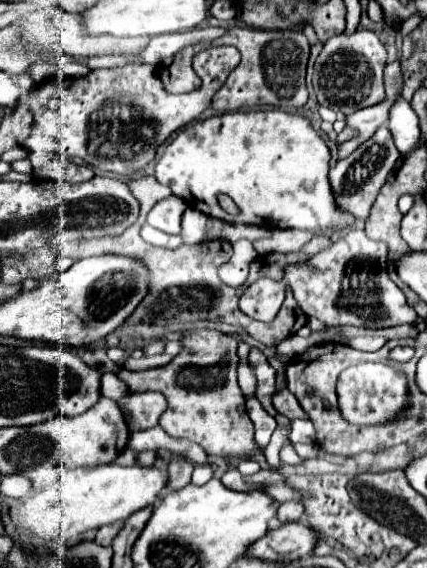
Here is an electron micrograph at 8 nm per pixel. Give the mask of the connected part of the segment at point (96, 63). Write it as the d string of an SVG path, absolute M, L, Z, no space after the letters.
M93 58L87 66L91 68L91 70L95 70L95 68L109 68L109 66L123 66L123 64L127 64L127 58Z

